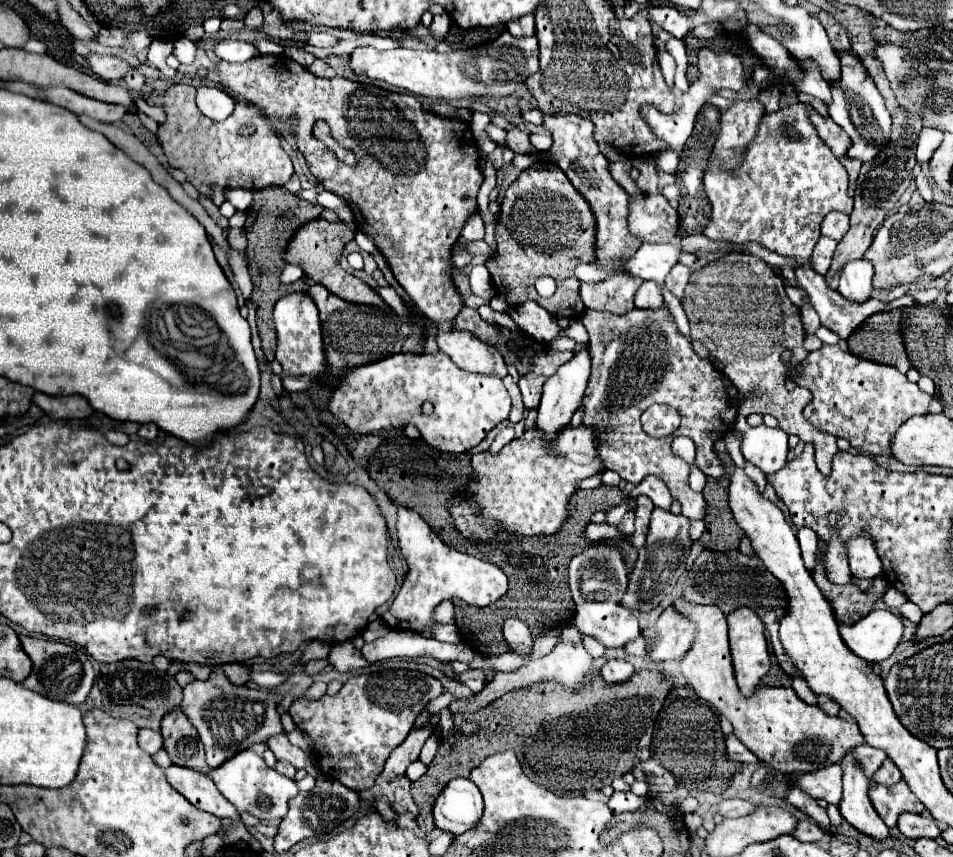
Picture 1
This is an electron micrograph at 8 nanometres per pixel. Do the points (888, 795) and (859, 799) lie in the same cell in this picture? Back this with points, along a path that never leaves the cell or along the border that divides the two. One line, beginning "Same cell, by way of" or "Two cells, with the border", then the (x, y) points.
Two cells, with the border (872, 781), (869, 784), (869, 800), (873, 803), (873, 808), (882, 818), (882, 821), (890, 829)

